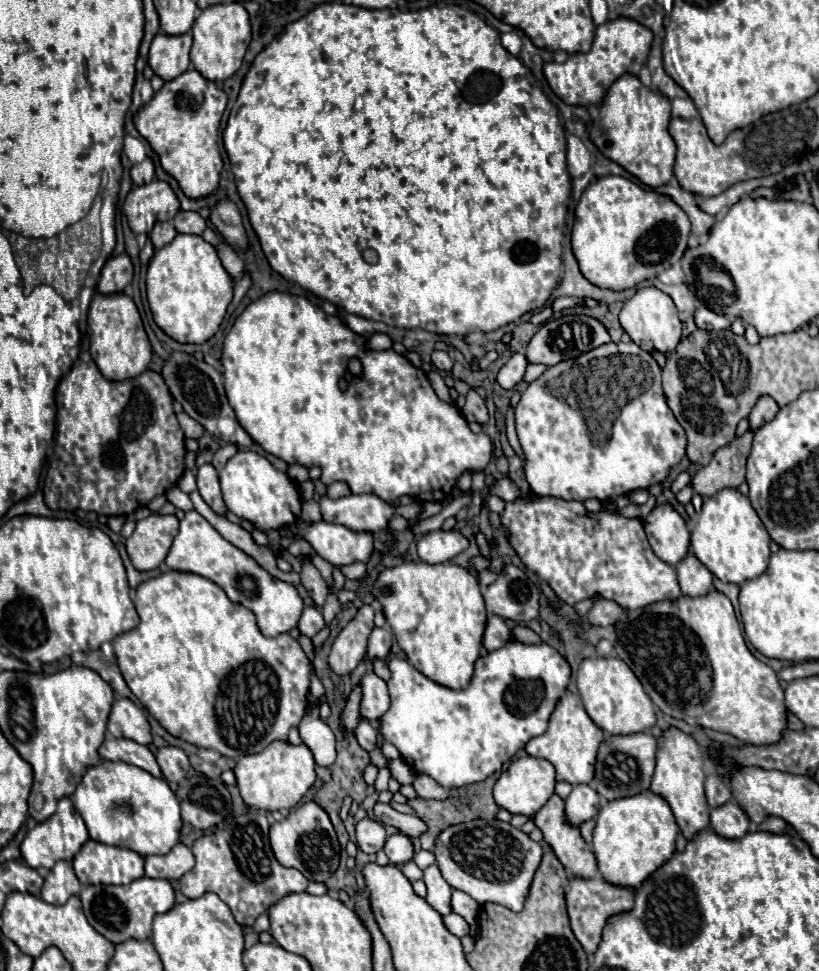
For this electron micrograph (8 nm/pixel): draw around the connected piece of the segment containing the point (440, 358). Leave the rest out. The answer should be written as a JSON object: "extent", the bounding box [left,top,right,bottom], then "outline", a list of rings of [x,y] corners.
{"extent":[432,351,454,373],"outline":[[[434,351],[432,353],[432,363],[438,371],[446,371],[446,373],[452,371],[452,365],[454,365],[454,361],[450,359],[450,355],[446,351]]]}

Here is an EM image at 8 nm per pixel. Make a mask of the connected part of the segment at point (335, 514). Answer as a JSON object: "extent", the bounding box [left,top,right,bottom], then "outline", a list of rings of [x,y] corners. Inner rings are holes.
{"extent":[320,495,420,533],"outline":[[[348,495],[340,499],[324,497],[320,501],[324,521],[344,525],[358,533],[380,533],[388,529],[394,517],[416,519],[420,505],[392,505],[376,495]]]}

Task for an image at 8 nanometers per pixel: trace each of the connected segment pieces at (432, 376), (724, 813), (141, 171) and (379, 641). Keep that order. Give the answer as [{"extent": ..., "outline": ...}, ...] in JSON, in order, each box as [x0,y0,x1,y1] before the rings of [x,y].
[{"extent":[428,369,454,403],"outline":[[[432,369],[432,371],[428,373],[428,379],[430,379],[430,383],[432,383],[432,387],[434,387],[436,395],[440,395],[440,399],[454,403],[454,401],[452,401],[452,397],[450,397],[450,393],[448,393],[448,387],[446,387],[446,383],[444,383],[444,379],[442,379],[442,375],[440,375],[438,371],[434,371],[434,369]]]},{"extent":[710,801,750,839],"outline":[[[728,801],[726,805],[712,809],[710,827],[720,837],[742,839],[750,831],[750,819],[736,801]]]},{"extent":[130,159,154,185],"outline":[[[146,159],[142,165],[136,165],[132,167],[130,171],[130,177],[136,185],[148,185],[152,179],[154,179],[154,165],[150,159]]]},{"extent":[368,629,392,659],"outline":[[[374,629],[368,641],[368,659],[386,659],[392,645],[392,633],[388,629]]]}]

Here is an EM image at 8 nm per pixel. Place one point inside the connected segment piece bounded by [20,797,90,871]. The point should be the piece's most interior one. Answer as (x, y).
(59, 838)

